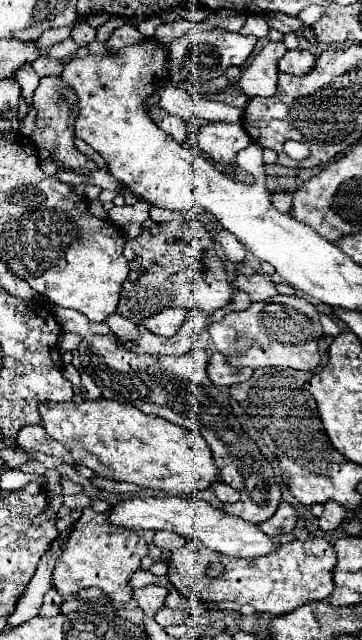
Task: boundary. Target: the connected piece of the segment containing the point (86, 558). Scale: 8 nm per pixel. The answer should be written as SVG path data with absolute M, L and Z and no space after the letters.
M91 507L83 509L81 519L73 525L67 543L63 547L63 555L55 565L55 589L65 599L61 605L61 613L71 611L89 611L91 605L79 599L81 589L97 587L109 599L109 609L117 611L131 599L129 579L139 569L141 559L147 555L145 539L125 527L113 527L107 523L107 513L95 513Z

